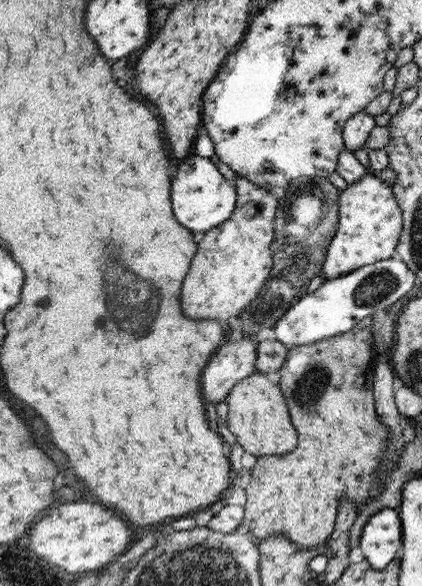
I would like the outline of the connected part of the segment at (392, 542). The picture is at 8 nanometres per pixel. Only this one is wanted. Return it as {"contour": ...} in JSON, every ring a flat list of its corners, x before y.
{"contour":[[382,508,373,513,363,525,359,539,359,549,364,560,376,569,388,567,398,551,398,545,403,543,403,522,397,509]]}

